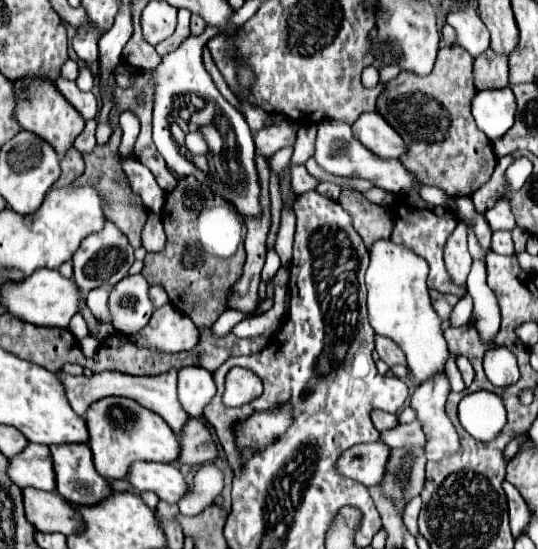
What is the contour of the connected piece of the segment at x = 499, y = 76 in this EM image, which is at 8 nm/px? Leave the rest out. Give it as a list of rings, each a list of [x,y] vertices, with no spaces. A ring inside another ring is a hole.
[[[485,51],[475,59],[475,87],[483,89],[505,89],[509,87],[509,65],[503,55],[493,55],[493,51]]]

